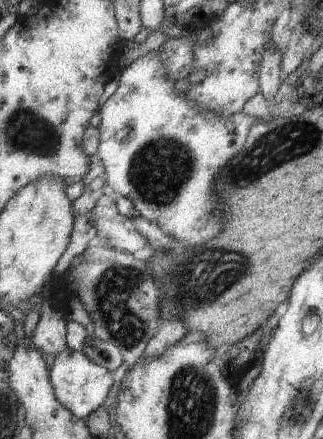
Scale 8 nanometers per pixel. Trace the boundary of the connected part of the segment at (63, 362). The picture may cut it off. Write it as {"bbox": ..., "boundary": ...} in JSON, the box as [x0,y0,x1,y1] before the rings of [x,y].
{"bbox":[52,348,121,419],"boundary":[[[70,348],[57,356],[53,364],[52,374],[57,397],[66,408],[83,419],[87,419],[99,408],[106,406],[108,394],[110,394],[114,382],[121,378],[110,369],[90,360],[84,351],[75,351]]]}

